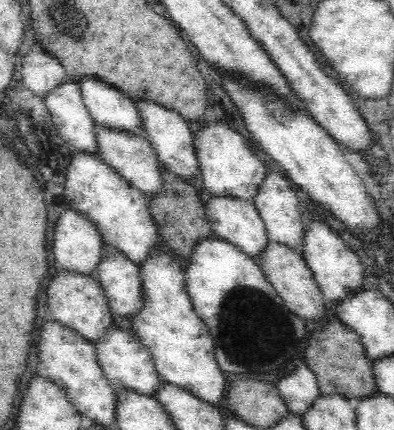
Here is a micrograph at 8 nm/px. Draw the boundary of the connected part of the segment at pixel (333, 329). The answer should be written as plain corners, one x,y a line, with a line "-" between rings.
340,319
323,324
311,336
307,336
303,360
315,373
321,395
337,393
350,401
355,401
377,391
373,371
371,371
371,361
366,356
361,338

